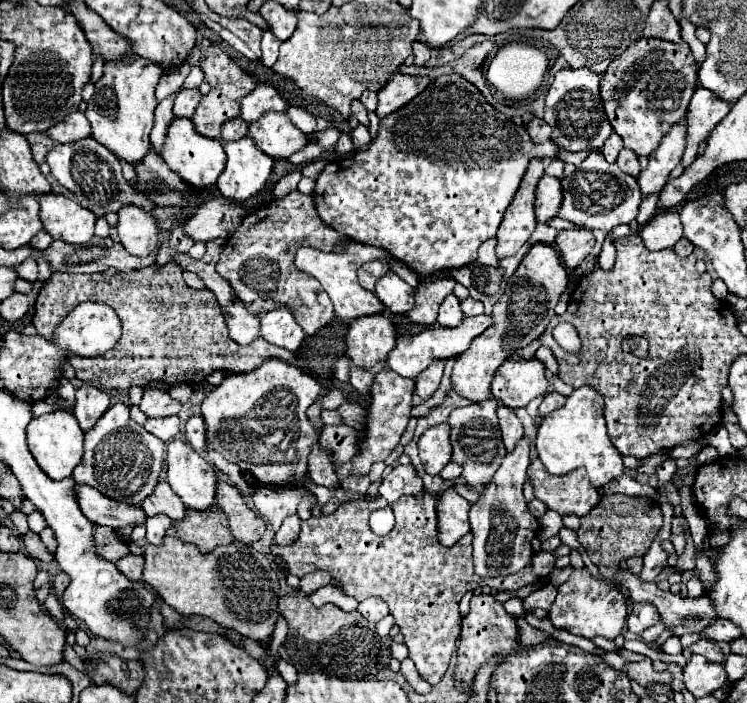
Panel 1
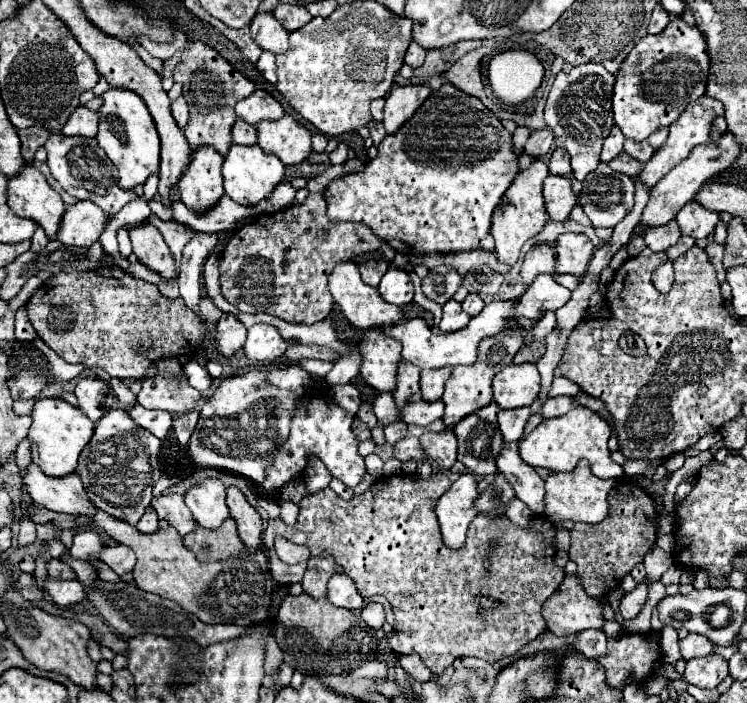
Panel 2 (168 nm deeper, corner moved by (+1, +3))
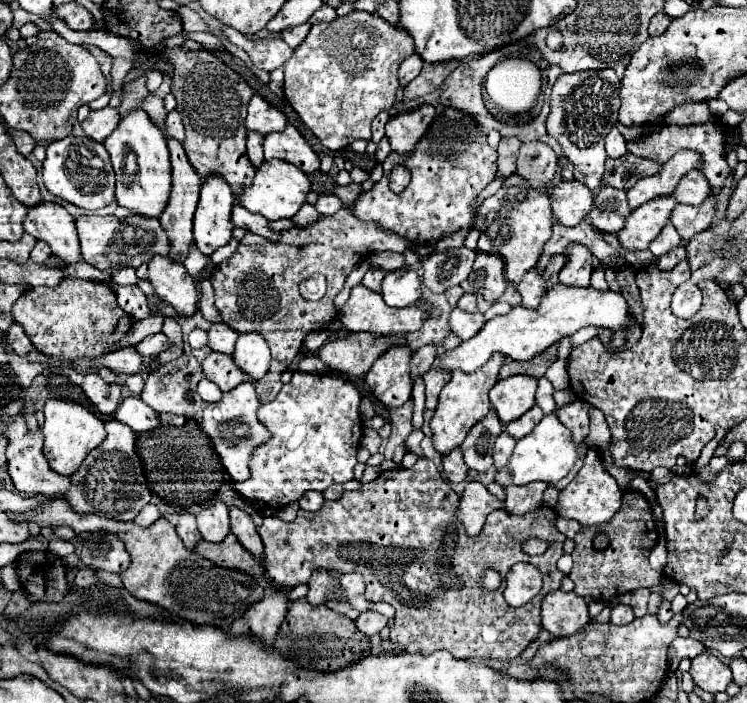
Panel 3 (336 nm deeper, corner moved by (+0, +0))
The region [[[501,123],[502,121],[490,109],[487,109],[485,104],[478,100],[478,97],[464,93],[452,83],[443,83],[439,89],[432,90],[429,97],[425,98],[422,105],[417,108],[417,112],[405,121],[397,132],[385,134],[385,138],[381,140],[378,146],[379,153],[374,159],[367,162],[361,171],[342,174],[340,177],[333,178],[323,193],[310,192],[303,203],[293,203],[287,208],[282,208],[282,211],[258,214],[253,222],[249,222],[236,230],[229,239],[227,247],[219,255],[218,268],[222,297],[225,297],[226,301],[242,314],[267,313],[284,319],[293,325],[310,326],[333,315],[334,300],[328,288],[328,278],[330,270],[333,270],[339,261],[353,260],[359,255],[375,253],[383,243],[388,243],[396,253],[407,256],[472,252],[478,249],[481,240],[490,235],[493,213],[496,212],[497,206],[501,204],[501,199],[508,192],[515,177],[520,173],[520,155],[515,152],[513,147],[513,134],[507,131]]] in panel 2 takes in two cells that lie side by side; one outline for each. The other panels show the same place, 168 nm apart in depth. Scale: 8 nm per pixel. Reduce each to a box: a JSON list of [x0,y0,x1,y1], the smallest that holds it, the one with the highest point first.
[[323,83,519,256],[219,192,383,326]]

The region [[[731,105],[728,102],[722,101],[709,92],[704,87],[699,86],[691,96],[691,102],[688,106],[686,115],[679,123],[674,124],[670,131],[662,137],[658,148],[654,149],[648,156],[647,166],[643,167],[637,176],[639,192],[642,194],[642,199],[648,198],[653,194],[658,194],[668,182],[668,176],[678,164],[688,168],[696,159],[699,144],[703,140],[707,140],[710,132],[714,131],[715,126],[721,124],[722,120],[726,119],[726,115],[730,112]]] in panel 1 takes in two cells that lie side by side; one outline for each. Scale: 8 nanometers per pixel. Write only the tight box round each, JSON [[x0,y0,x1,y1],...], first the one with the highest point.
[[679,86,730,169],[637,121,685,199]]

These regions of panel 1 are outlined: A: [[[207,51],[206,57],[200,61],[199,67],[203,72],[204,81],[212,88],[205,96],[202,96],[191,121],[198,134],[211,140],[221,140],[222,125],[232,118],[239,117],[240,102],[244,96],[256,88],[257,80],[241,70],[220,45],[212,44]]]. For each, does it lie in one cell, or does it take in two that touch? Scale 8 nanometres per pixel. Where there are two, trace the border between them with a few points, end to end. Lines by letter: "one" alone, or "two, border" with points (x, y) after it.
A: one

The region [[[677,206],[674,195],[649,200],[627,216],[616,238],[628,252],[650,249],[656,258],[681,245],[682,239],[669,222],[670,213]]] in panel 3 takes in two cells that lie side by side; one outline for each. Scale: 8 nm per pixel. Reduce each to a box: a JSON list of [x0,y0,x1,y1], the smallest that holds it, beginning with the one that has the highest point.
[[616,195,677,252],[649,221,682,258]]

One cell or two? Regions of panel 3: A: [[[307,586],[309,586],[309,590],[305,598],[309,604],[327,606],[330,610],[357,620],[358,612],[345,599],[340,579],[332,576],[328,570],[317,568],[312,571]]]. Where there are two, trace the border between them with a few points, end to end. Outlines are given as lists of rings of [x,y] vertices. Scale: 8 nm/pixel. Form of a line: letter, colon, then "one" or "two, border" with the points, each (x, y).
A: one

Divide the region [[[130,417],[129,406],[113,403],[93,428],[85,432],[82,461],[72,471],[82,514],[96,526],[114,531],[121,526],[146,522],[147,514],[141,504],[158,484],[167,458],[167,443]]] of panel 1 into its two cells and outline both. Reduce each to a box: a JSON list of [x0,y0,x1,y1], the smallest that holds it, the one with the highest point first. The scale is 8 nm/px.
[[72,402,167,507],[75,482,147,531]]

